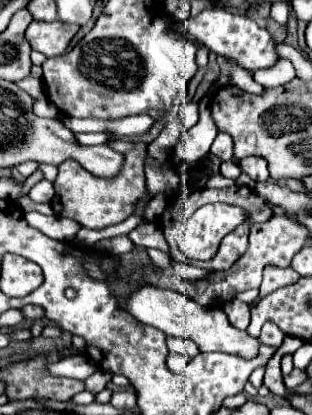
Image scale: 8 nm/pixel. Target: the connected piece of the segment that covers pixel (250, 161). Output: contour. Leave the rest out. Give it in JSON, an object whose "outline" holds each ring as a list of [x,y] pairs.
{"outline":[[[249,156],[239,160],[239,168],[243,174],[247,174],[251,180],[255,182],[267,182],[269,180],[269,170],[267,170],[267,162],[259,156]]]}

